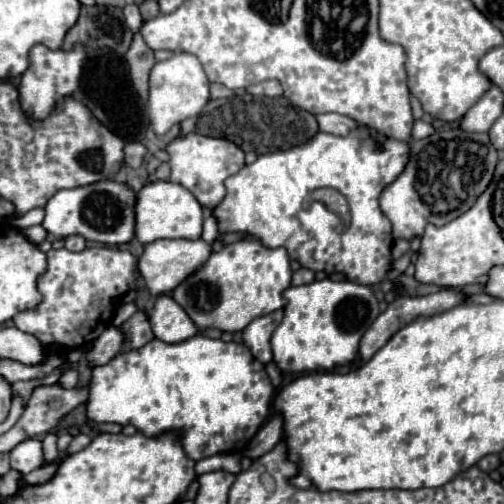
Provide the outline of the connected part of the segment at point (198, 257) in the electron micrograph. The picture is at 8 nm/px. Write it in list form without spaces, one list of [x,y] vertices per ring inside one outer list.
[[[156,240],[148,246],[144,246],[144,252],[138,260],[138,272],[146,282],[146,288],[150,290],[152,296],[162,296],[162,294],[170,294],[174,290],[174,286],[178,286],[178,282],[182,282],[182,278],[186,278],[186,274],[194,274],[194,270],[198,270],[198,266],[202,266],[202,262],[206,262],[206,254],[210,254],[210,244],[206,244],[204,240]]]

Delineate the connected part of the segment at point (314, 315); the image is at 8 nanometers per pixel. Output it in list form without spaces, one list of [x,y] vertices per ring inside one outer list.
[[[314,280],[302,286],[290,286],[284,292],[286,308],[284,320],[272,334],[272,354],[274,362],[282,372],[318,372],[318,370],[334,370],[336,366],[348,364],[356,358],[360,338],[372,326],[374,318],[380,314],[378,300],[368,286],[350,282],[350,280]]]

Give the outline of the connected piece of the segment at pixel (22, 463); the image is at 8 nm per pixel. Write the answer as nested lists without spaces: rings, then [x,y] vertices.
[[[28,438],[28,440],[20,442],[10,452],[10,462],[12,462],[12,470],[16,470],[20,474],[18,488],[28,486],[28,482],[24,480],[24,476],[44,464],[44,458],[42,458],[42,442],[40,440],[34,440],[34,438]]]

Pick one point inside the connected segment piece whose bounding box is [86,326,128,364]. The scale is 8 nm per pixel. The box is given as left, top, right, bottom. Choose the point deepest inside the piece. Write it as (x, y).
(111, 341)

